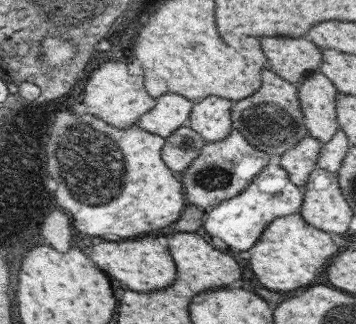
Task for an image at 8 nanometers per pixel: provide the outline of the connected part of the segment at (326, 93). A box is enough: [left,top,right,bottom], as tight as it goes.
[297,70,339,143]

